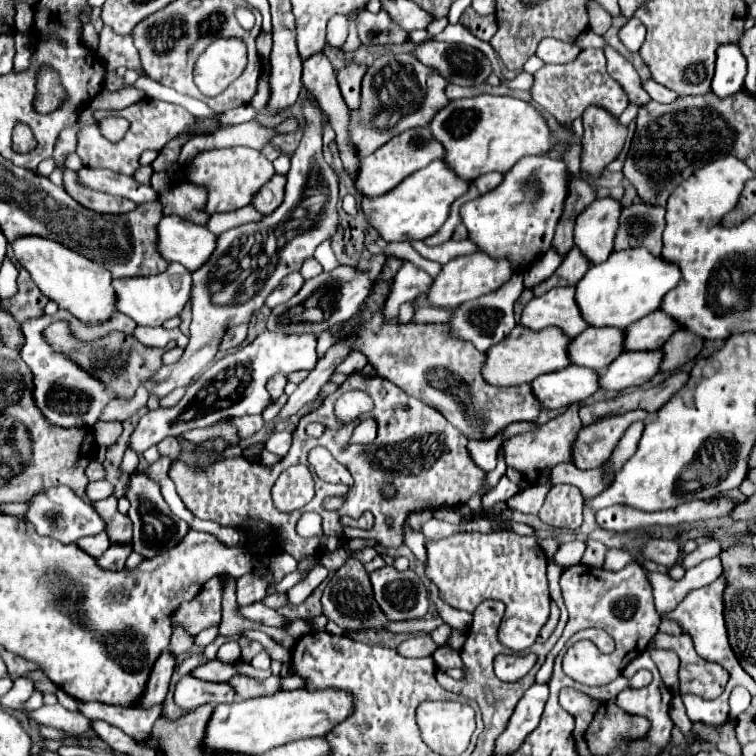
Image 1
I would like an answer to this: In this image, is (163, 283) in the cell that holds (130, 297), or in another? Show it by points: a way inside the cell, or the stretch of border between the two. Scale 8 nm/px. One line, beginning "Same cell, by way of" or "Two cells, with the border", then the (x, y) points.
Same cell, by way of (152, 297)

